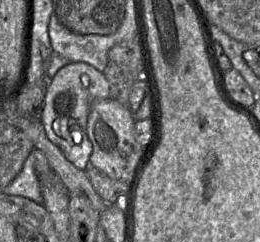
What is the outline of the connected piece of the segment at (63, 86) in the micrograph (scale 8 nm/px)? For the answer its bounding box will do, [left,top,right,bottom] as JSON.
[39,62,110,171]

